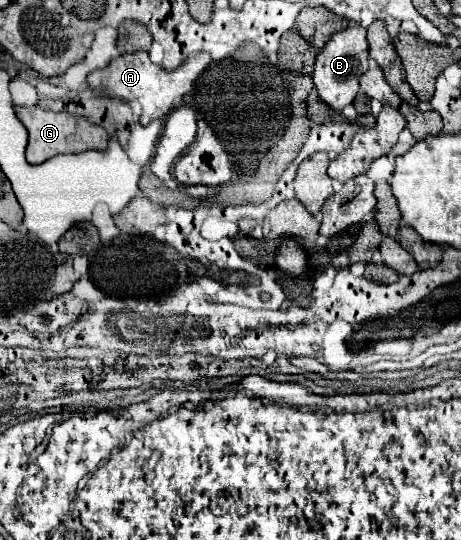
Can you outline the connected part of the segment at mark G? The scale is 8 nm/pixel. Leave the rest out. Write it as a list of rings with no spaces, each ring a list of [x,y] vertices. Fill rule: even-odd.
[[[16,106],[16,116],[18,120],[26,126],[28,130],[28,148],[26,148],[26,158],[30,164],[40,164],[56,154],[80,154],[86,150],[104,150],[108,140],[106,140],[106,130],[92,124],[88,118],[76,118],[66,112],[52,112],[52,110],[42,110],[38,106]]]

